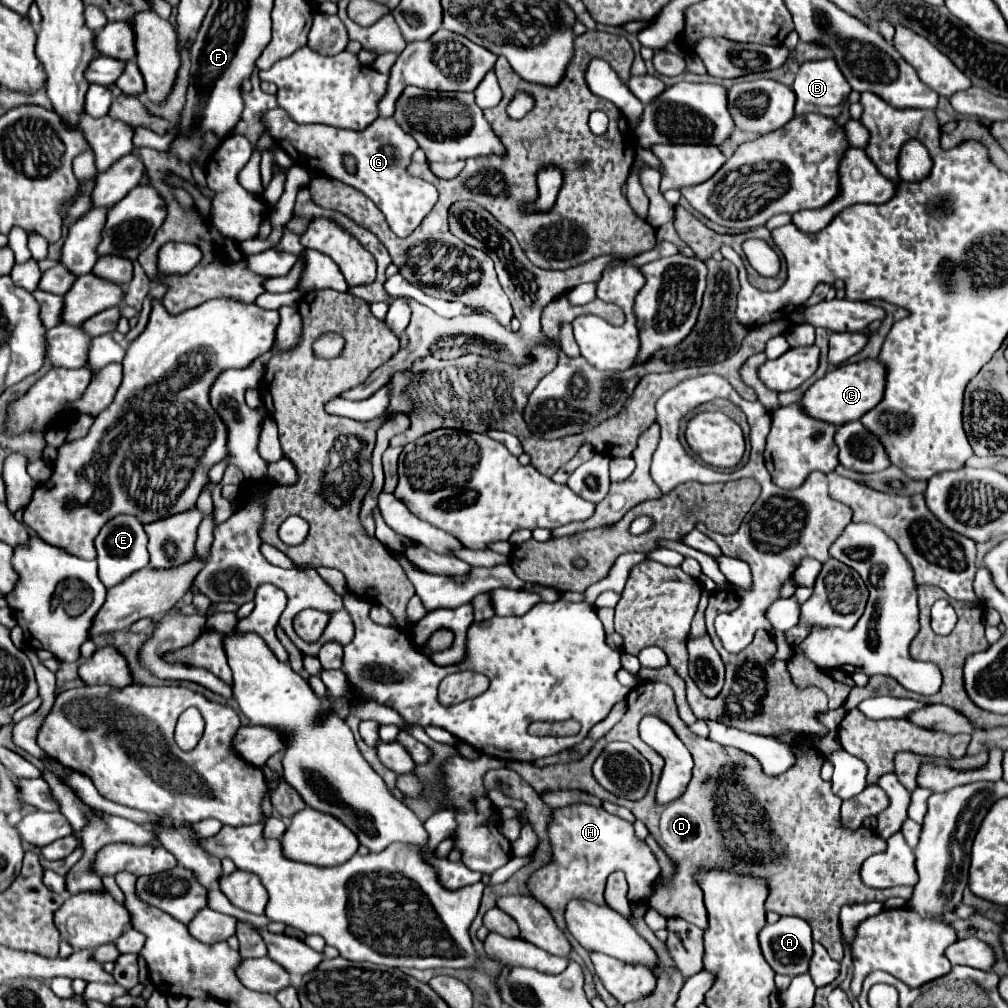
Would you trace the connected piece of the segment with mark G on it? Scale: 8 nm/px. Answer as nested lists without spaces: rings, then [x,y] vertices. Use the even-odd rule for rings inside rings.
[[[275,108],[267,112],[265,126],[271,132],[273,140],[281,148],[285,148],[285,152],[293,158],[295,164],[307,168],[313,174],[321,174],[339,180],[343,184],[349,184],[359,192],[363,192],[365,196],[369,196],[375,202],[375,206],[385,214],[389,228],[397,236],[409,236],[421,224],[421,220],[431,212],[431,208],[438,200],[439,193],[432,184],[407,172],[411,156],[419,146],[411,138],[411,134],[401,130],[401,126],[395,122],[393,116],[377,118],[365,130],[353,132],[323,124],[309,124],[309,126],[297,124],[295,120],[289,118],[289,114],[283,108]],[[341,154],[351,154],[357,158],[355,174],[349,174],[343,168]]]

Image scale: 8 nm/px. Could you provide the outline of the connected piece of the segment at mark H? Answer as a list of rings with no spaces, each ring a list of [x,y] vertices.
[[[587,804],[557,808],[549,824],[549,840],[553,862],[533,874],[533,878],[529,880],[529,888],[533,896],[539,898],[551,910],[561,930],[565,930],[563,910],[571,898],[583,898],[589,902],[605,904],[605,880],[615,870],[625,872],[629,882],[627,898],[631,902],[647,902],[655,892],[655,880],[661,876],[661,870],[649,846],[635,838],[633,824],[613,814],[607,814],[603,808],[593,808]]]

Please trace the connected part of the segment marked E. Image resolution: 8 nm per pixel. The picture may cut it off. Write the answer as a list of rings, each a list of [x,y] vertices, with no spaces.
[[[115,516],[109,520],[99,536],[95,538],[95,548],[97,548],[97,562],[99,562],[99,578],[101,582],[111,588],[125,578],[129,578],[133,572],[145,568],[149,564],[149,552],[147,552],[147,534],[143,530],[143,524],[135,516]]]

